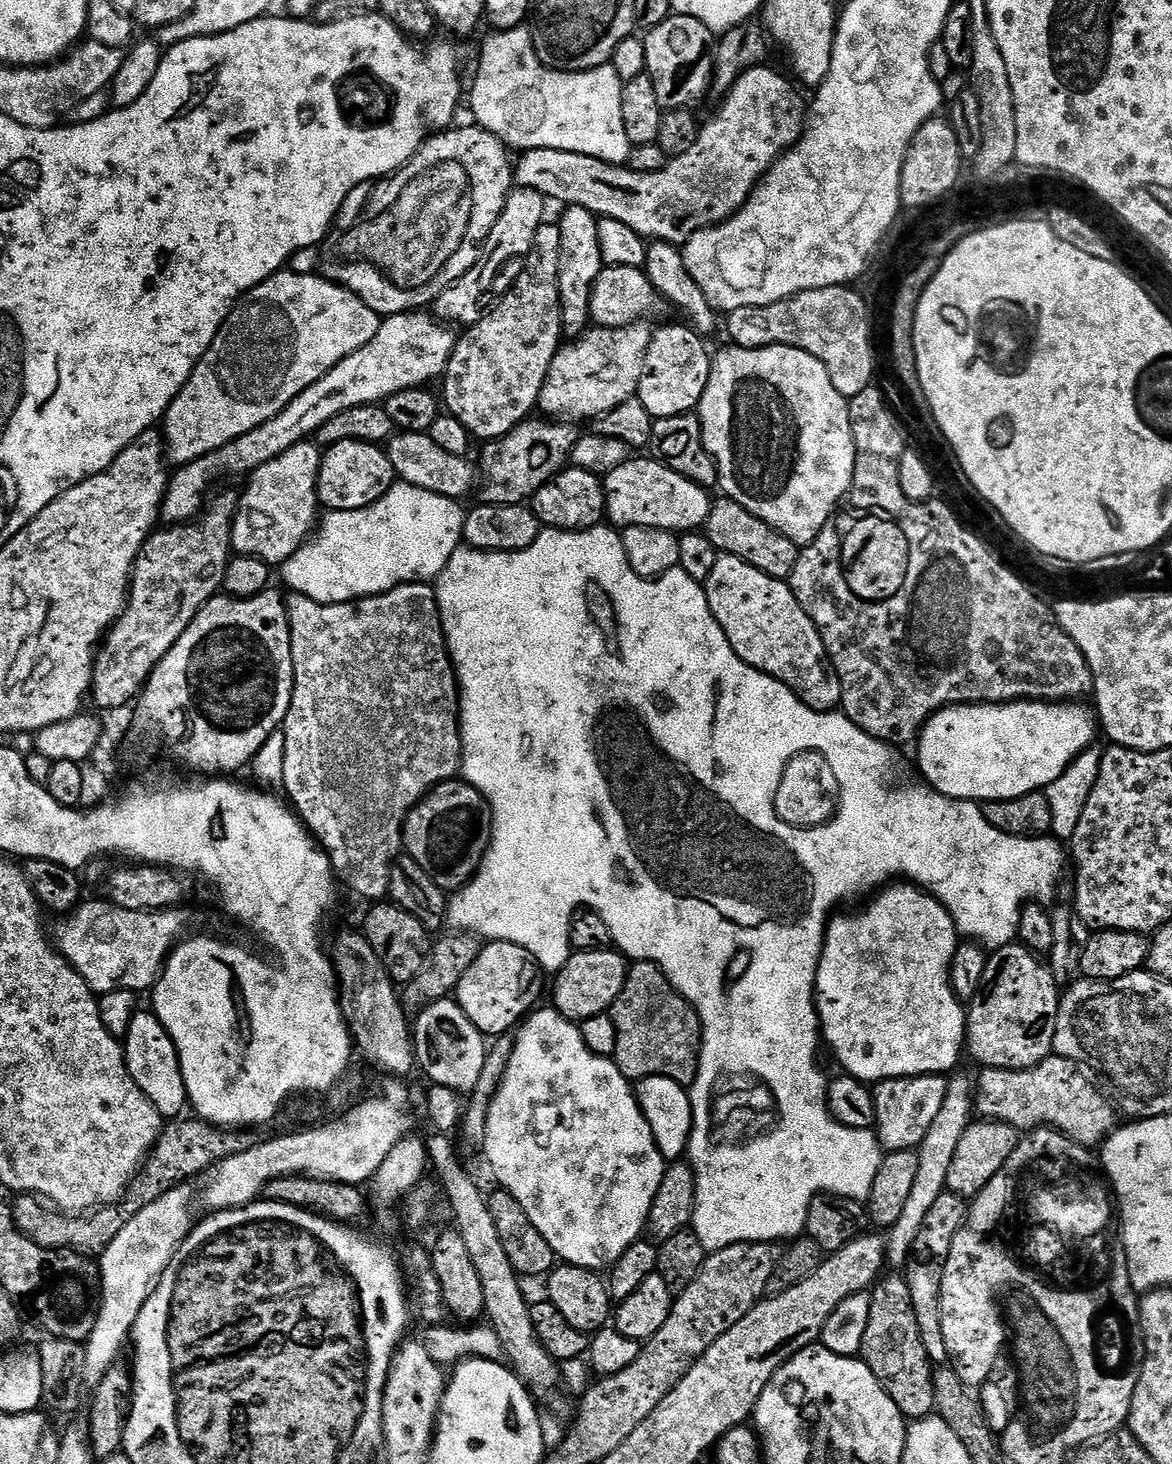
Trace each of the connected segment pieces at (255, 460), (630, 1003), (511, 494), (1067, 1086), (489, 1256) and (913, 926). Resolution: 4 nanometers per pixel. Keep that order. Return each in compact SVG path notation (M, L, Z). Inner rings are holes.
M413 310L383 317L378 334L374 334L374 338L370 338L362 350L342 358L334 370L314 382L314 386L302 390L302 394L298 394L298 398L294 398L294 402L287 404L277 416L270 418L270 422L242 434L242 438L208 456L177 467L168 481L168 492L160 507L160 520L171 526L197 519L219 480L227 476L247 477L256 472L263 464L286 454L286 450L296 444L303 444L315 437L326 422L342 411L353 410L363 404L379 405L388 401L395 392L428 386L433 383L431 380L439 381L448 371L458 336L452 333L455 331L447 323L426 313L424 310Z
M636 962L629 967L628 981L612 1004L610 1015L614 1030L618 1030L614 1059L626 1079L639 1082L651 1076L661 1076L685 1086L696 1081L702 1039L700 1015L677 992L658 965Z
M529 418L524 421L524 423L518 425L518 427L512 431L510 434L506 434L501 440L493 440L491 442L485 443L483 445L484 453L480 456L480 464L478 460L478 472L482 477L482 483L479 485L478 493L480 492L479 499L485 504L524 504L525 502L531 501L534 494L538 494L538 490L542 490L542 486L546 486L546 482L550 482L554 477L556 477L559 472L564 471L566 465L572 459L572 451L576 445L578 439L578 432L575 432L573 425L568 422L553 422L548 418Z
M1050 1055L1026 1070L984 1068L974 1092L974 1108L983 1119L1012 1124L1021 1130L1054 1128L1089 1150L1103 1145L1116 1131L1118 1121L1112 1104L1088 1081L1075 1060Z
M444 1134L429 1135L426 1140L428 1159L433 1169L440 1168L438 1180L442 1185L443 1199L452 1203L452 1216L456 1219L455 1231L462 1234L462 1242L466 1242L466 1250L474 1261L474 1267L478 1269L478 1279L482 1281L482 1291L486 1297L484 1316L497 1332L503 1355L524 1387L537 1401L545 1400L552 1404L556 1400L556 1391L562 1388L561 1365L548 1353L546 1346L542 1346L538 1330L534 1330L534 1321L530 1318L532 1304L524 1297L521 1277L514 1266L510 1266L510 1258L502 1247L502 1238L498 1238L486 1192L476 1185L475 1178L460 1165L460 1156L448 1139Z
M892 882L887 885L883 890L877 891L871 897L872 901L865 906L861 912L852 912L849 916L840 916L836 914L829 919L828 929L824 932L824 949L820 955L820 965L818 966L818 974L816 975L816 1015L820 1018L820 1031L822 1033L822 1040L825 1045L829 1044L832 1047L832 1052L836 1055L836 1060L841 1064L843 1071L849 1076L855 1076L856 1079L865 1082L879 1082L882 1080L899 1080L901 1076L930 1076L933 1074L948 1074L953 1071L952 1067L960 1060L960 1052L962 1056L962 1049L966 1044L966 1008L965 1005L954 994L952 989L952 959L958 947L958 933L956 924L950 918L950 914L938 903L931 892L925 892L923 888L911 882Z

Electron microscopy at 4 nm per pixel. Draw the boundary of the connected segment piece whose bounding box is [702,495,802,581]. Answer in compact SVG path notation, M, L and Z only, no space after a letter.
M725 495L713 499L712 509L702 531L723 555L742 558L742 562L762 570L762 574L770 574L770 578L775 580L787 581L802 555L795 540L786 538L786 534L774 530L774 526L762 522L762 518L750 514L746 506L734 502Z

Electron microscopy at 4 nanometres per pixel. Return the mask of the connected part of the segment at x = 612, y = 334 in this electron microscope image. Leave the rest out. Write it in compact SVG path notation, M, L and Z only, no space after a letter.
M637 322L621 328L596 326L568 342L572 344L561 346L540 392L539 411L548 418L592 422L633 399L640 391L646 350L652 341L653 329L646 325Z

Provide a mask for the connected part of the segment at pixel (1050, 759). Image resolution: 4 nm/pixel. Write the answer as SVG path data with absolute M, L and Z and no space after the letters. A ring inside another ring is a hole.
M1014 700L1011 704L952 704L948 708L941 708L934 715L929 716L928 721L920 729L918 739L915 741L916 760L920 763L920 772L925 776L923 779L935 791L941 792L951 800L974 800L983 802L985 800L1009 800L1018 798L1022 794L1030 794L1047 789L1072 765L1087 748L1093 747L1097 743L1098 720L1091 707L1083 708L1080 702L1045 702L1042 700Z

